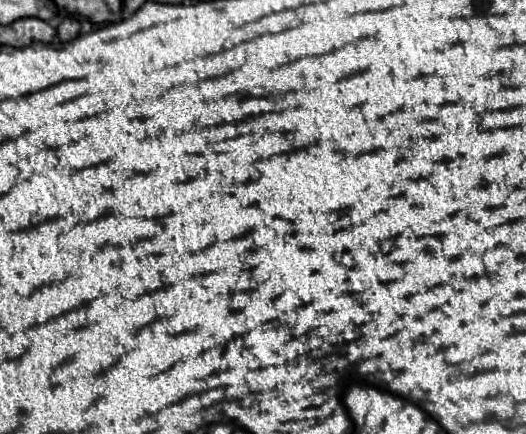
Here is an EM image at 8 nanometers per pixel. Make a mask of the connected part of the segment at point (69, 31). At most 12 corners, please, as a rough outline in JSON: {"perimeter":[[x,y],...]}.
{"perimeter":[[65,17],[57,27],[61,41],[73,41],[81,25],[75,17]]}

